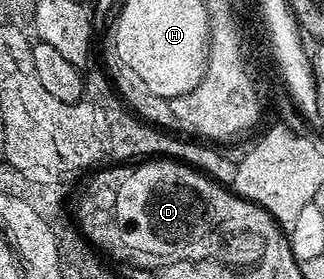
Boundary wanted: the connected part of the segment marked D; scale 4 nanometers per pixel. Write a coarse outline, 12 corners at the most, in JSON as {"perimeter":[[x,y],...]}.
{"perimeter":[[184,162],[90,174],[76,213],[99,251],[138,242],[210,254],[269,212]]}

